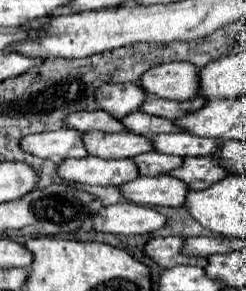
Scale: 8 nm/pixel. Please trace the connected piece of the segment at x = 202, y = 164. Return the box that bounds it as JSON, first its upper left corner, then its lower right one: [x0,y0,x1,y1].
[170,156,228,190]

